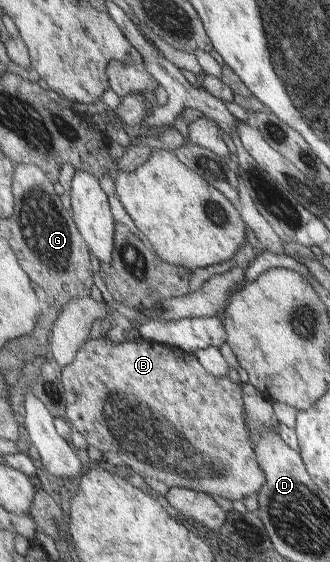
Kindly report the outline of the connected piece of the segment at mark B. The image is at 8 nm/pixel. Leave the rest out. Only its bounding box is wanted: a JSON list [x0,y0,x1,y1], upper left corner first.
[61,336,264,501]

